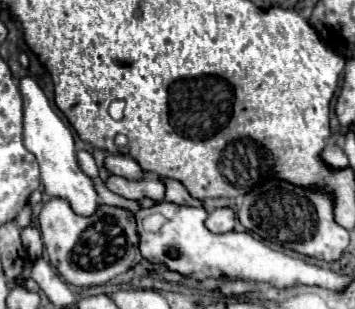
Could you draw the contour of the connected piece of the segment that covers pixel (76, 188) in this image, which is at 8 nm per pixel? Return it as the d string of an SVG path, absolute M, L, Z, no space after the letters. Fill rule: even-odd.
M26 76L20 80L20 92L24 98L24 146L36 156L40 164L44 192L48 196L66 200L78 216L92 216L100 206L98 192L94 188L94 180L86 176L78 166L74 136L70 128L56 116L56 112L48 104L46 94L32 78Z

